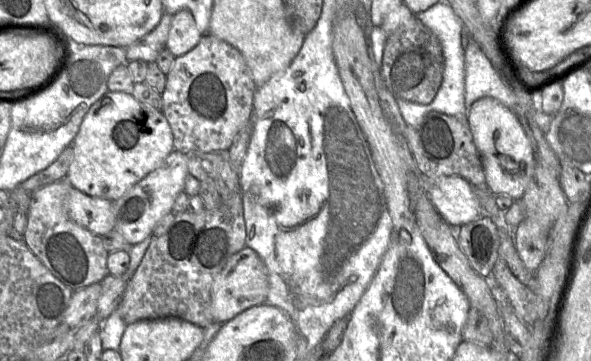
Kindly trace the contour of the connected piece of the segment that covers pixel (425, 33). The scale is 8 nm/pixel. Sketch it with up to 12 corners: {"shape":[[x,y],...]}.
{"shape":[[417,16],[388,36],[380,75],[428,104],[443,79],[438,37]]}

